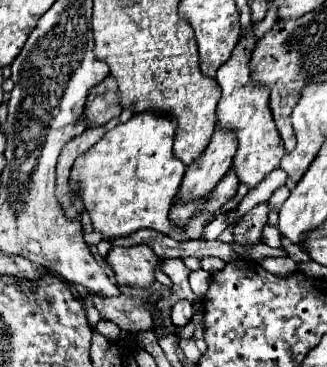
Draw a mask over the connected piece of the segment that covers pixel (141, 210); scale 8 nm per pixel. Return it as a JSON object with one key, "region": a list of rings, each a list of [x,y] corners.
{"region":[[[134,114],[128,122],[108,130],[88,152],[76,158],[70,186],[76,198],[82,200],[94,232],[112,240],[150,228],[178,238],[180,230],[168,220],[168,212],[178,194],[186,166],[172,154],[174,134],[176,122],[172,122],[172,118]]]}

